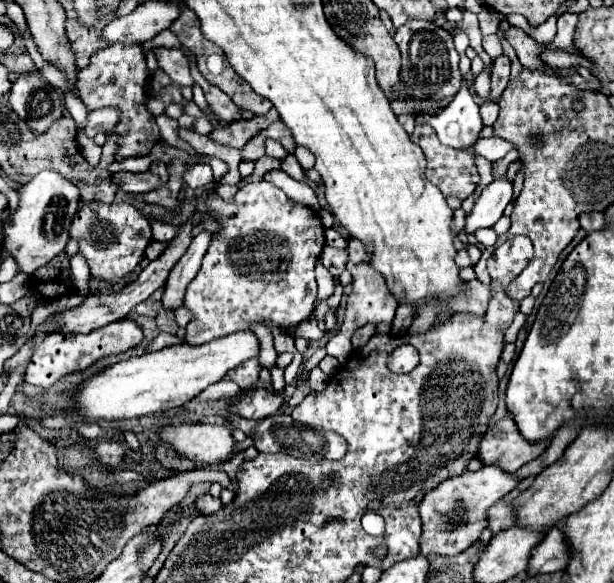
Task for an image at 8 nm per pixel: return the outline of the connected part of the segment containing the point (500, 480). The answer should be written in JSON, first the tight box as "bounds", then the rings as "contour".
{"bounds":[420,465,520,555],"contour":[[[482,465],[478,471],[464,471],[458,477],[444,479],[436,489],[430,489],[420,501],[422,517],[422,537],[420,553],[422,555],[458,555],[468,549],[474,541],[480,539],[480,533],[486,529],[488,517],[486,511],[500,499],[504,499],[512,489],[516,489],[520,479],[514,473],[498,469],[498,465]]]}

